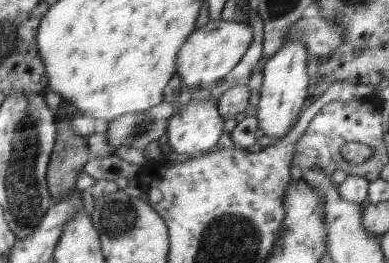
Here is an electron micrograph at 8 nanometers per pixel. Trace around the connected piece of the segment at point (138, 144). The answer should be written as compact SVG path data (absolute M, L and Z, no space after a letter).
M159 103L145 112L125 113L108 123L105 131L111 150L121 145L145 149L149 142L159 140L166 133L175 111L175 103Z

